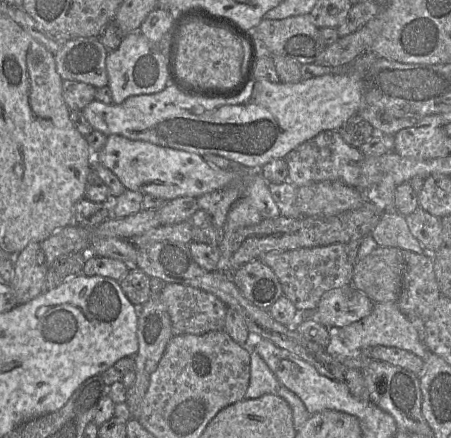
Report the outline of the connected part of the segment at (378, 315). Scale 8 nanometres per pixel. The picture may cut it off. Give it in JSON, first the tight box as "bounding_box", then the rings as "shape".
{"bounding_box":[330,302,428,359],"shape":[[[378,302],[374,304],[372,312],[343,328],[330,329],[330,345],[333,345],[333,353],[355,353],[363,354],[366,350],[375,346],[397,347],[414,353],[425,359],[428,348],[420,339],[413,323],[403,314],[396,302]]]}

